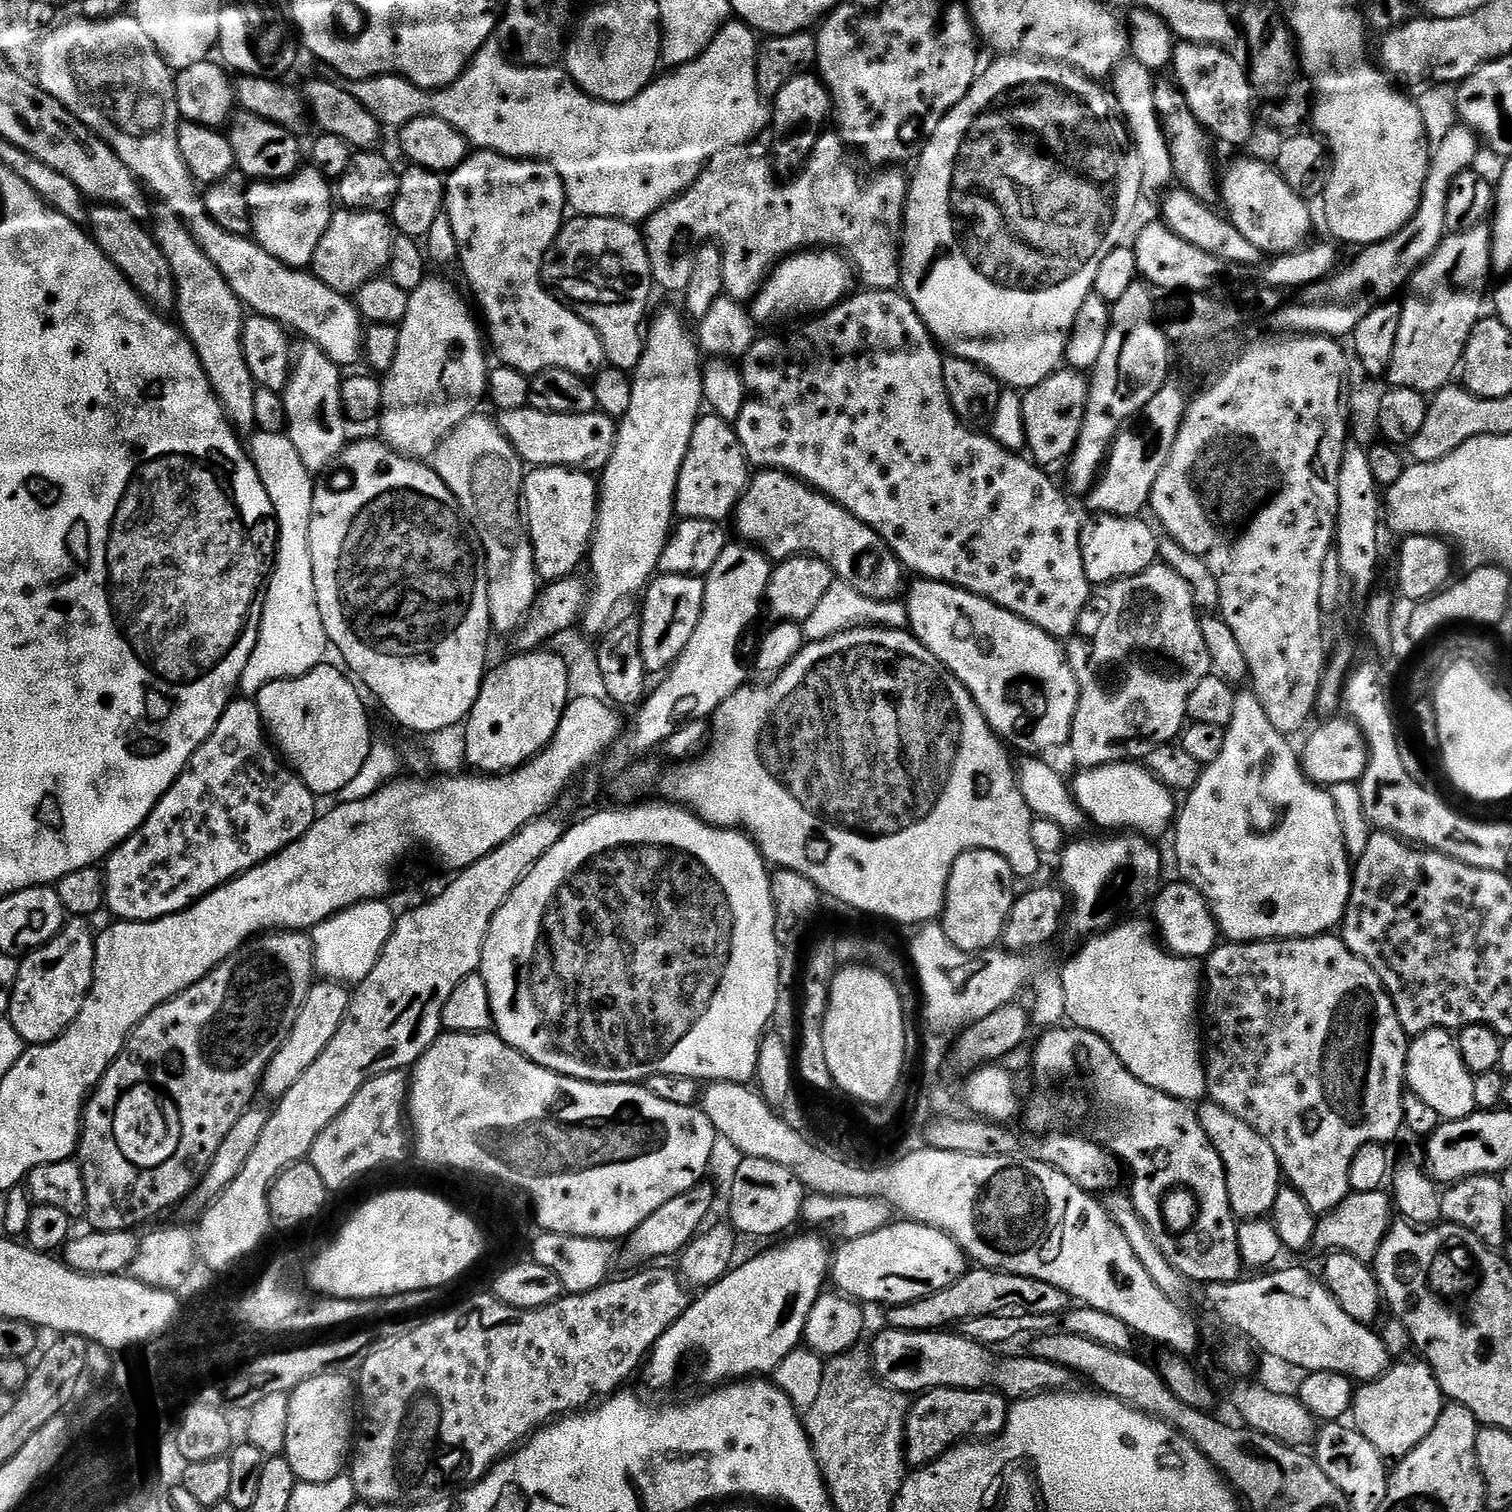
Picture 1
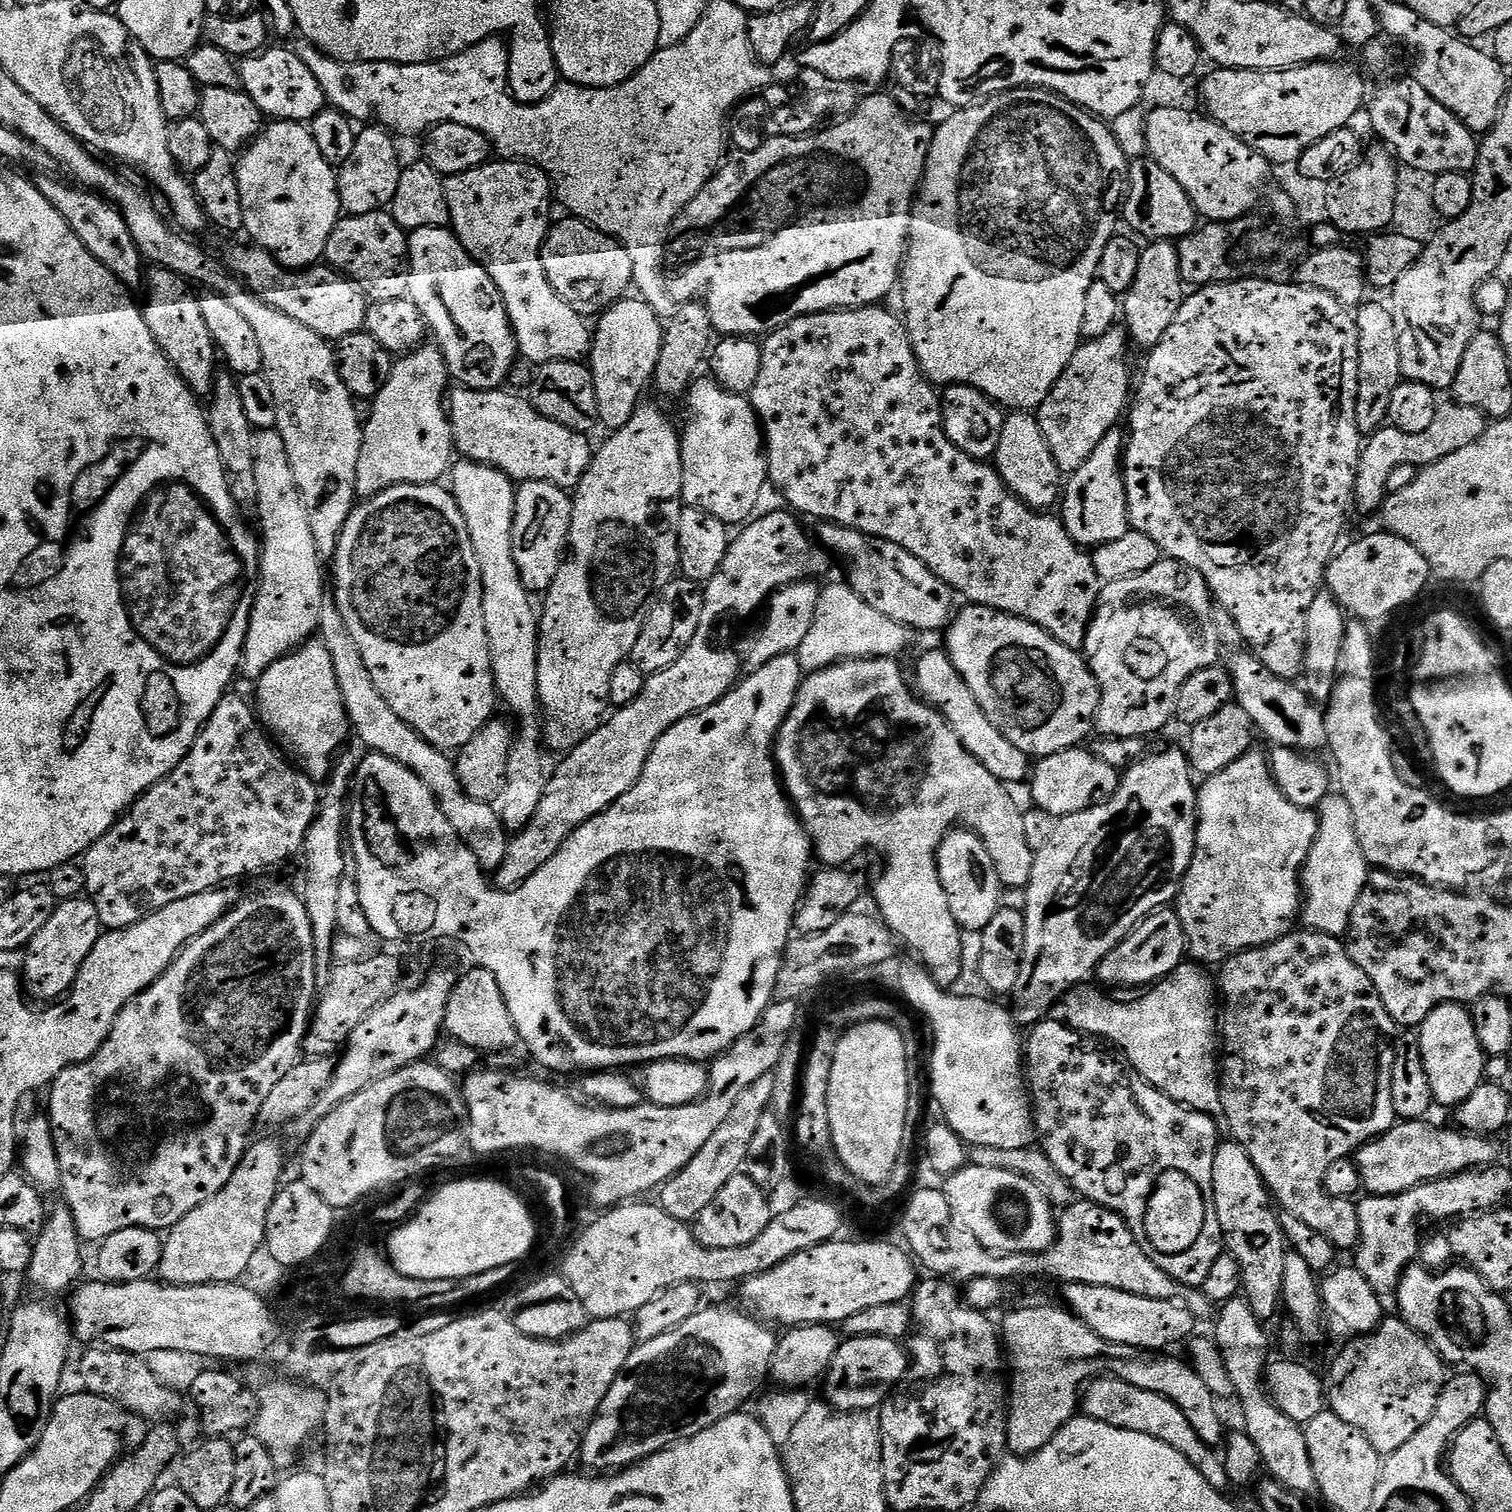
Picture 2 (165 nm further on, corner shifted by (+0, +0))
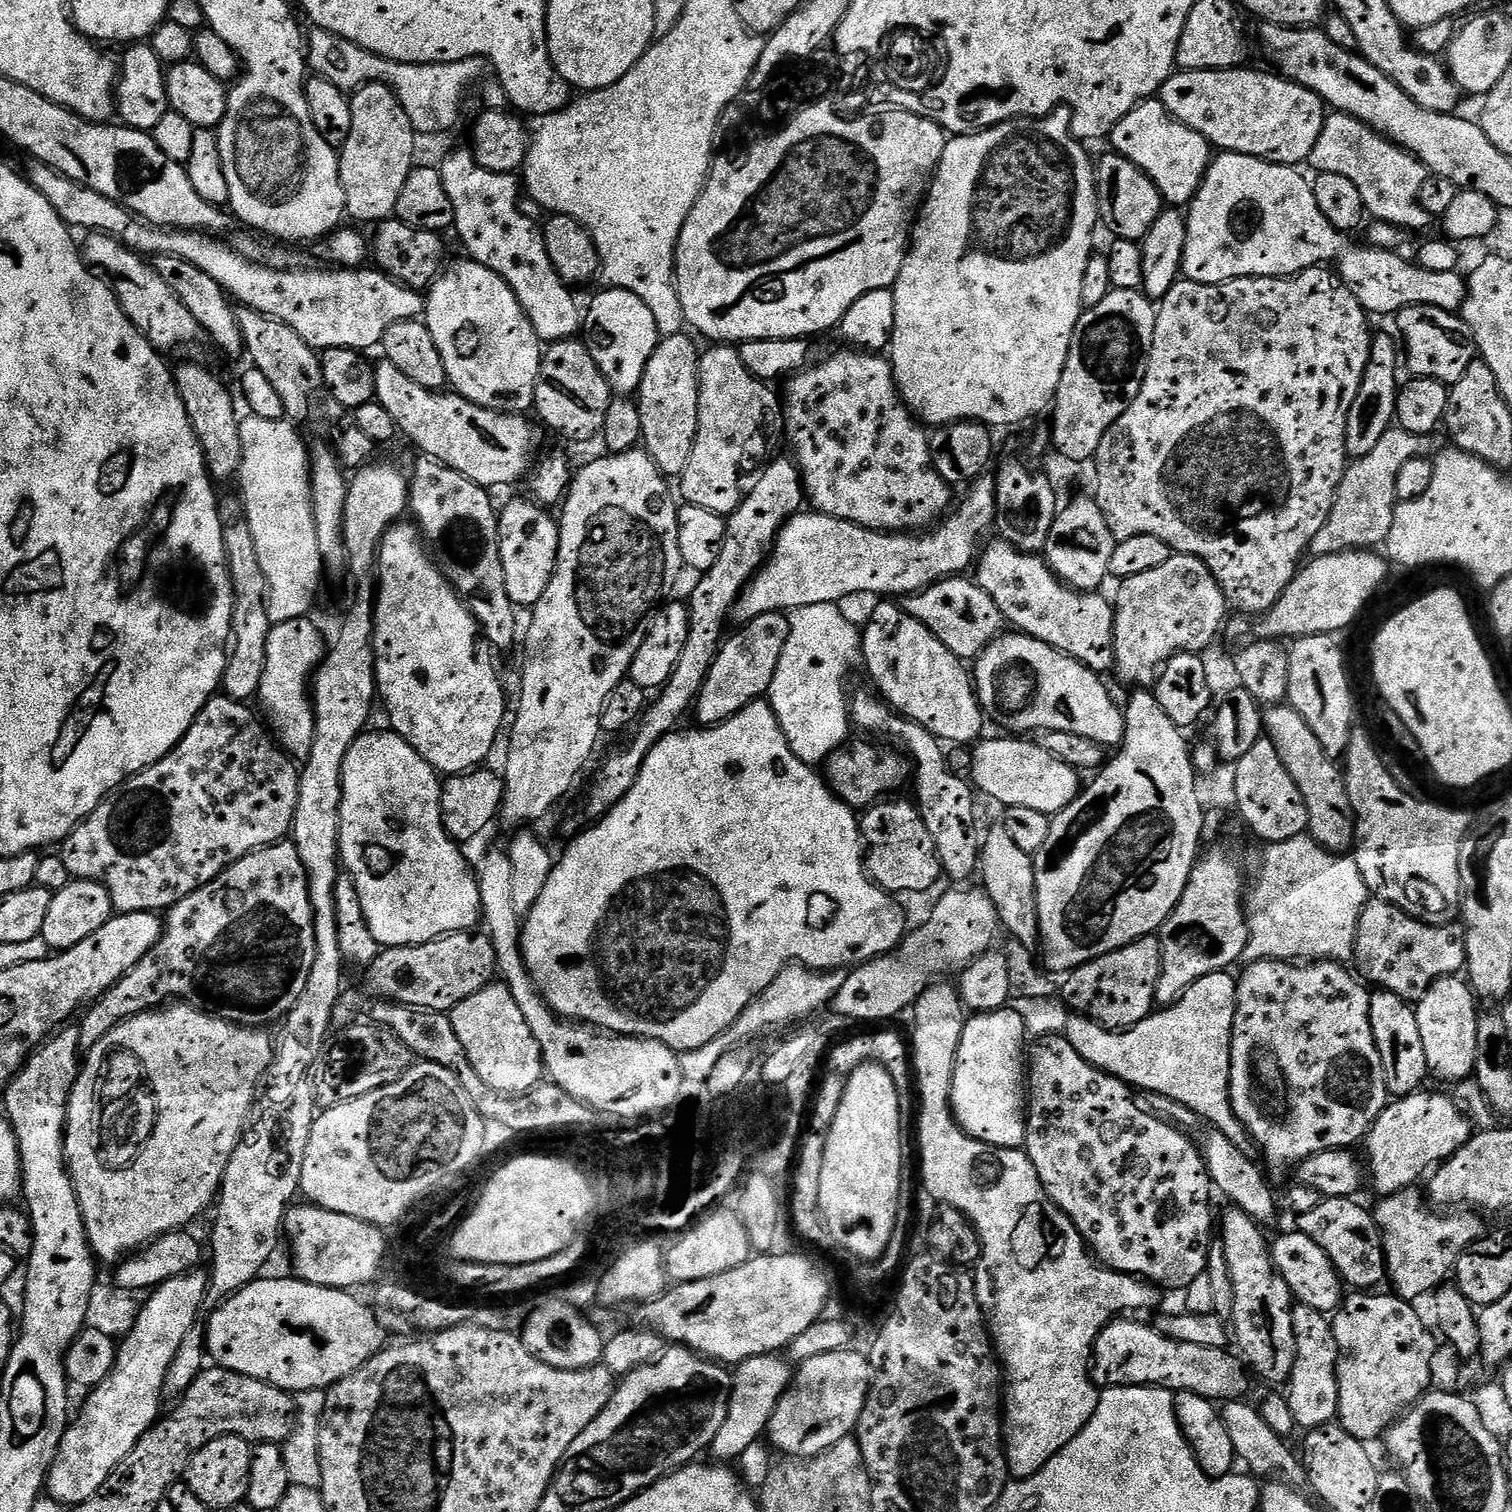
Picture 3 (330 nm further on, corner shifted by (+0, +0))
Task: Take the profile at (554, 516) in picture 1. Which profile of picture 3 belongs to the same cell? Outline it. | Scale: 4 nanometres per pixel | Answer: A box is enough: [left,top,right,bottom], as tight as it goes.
[499,498,560,609]

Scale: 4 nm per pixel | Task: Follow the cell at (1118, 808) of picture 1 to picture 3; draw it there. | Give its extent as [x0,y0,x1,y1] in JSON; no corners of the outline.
[972,738,1082,814]

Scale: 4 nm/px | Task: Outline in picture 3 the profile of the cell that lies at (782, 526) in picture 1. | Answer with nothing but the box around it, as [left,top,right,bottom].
[903,578,1006,662]

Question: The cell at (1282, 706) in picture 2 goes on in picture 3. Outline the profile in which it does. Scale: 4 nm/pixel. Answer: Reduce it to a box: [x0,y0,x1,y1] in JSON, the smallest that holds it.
[1262,705,1356,854]

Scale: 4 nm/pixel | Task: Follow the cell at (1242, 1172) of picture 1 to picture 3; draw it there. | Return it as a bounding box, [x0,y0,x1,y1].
[1218,1206,1294,1386]

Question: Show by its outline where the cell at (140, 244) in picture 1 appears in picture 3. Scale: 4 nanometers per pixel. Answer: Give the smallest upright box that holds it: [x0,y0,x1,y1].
[174,364,242,482]

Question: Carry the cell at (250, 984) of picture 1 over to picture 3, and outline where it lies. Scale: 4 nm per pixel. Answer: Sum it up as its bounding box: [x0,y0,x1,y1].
[78,838,316,1054]

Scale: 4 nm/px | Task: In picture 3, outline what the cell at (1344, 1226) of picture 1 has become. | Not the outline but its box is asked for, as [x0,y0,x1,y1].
[1374,1188,1486,1302]

